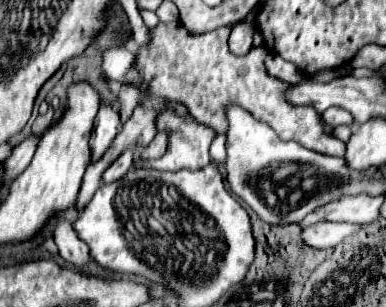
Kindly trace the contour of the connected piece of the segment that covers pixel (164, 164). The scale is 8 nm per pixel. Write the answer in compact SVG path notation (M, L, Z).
M171 107L163 109L157 113L157 119L155 119L155 127L157 131L165 131L167 137L169 137L169 149L167 153L163 155L159 160L152 161L135 161L133 166L136 169L150 168L159 171L179 171L179 169L203 169L205 165L211 163L211 157L209 157L209 147L215 139L215 131L207 125L201 125L199 121L195 121L195 117L191 117L191 113L187 113L185 117L177 115Z

